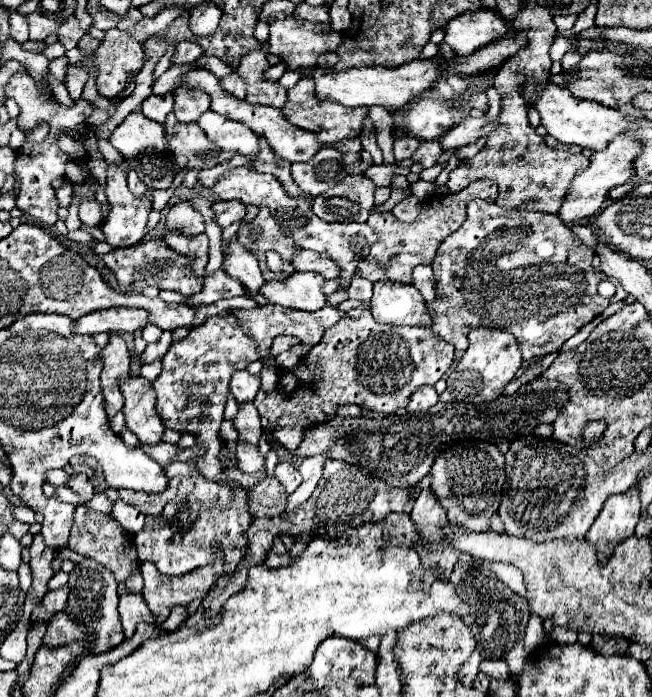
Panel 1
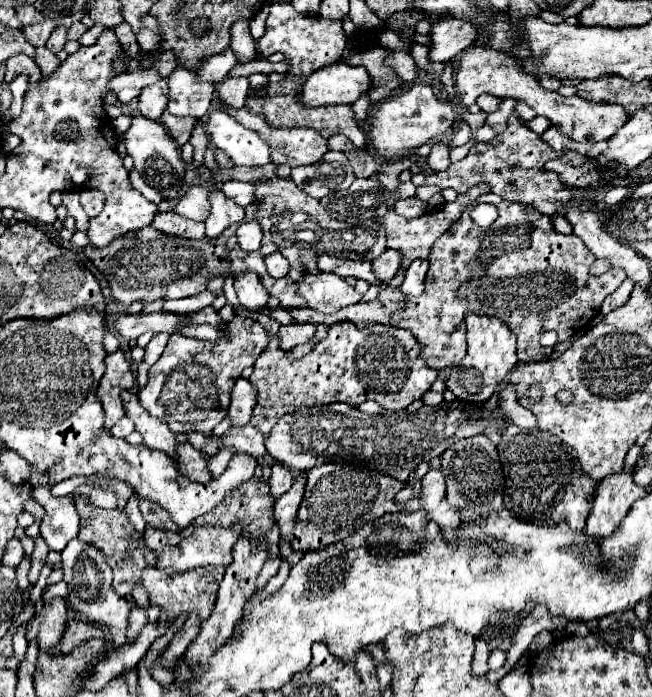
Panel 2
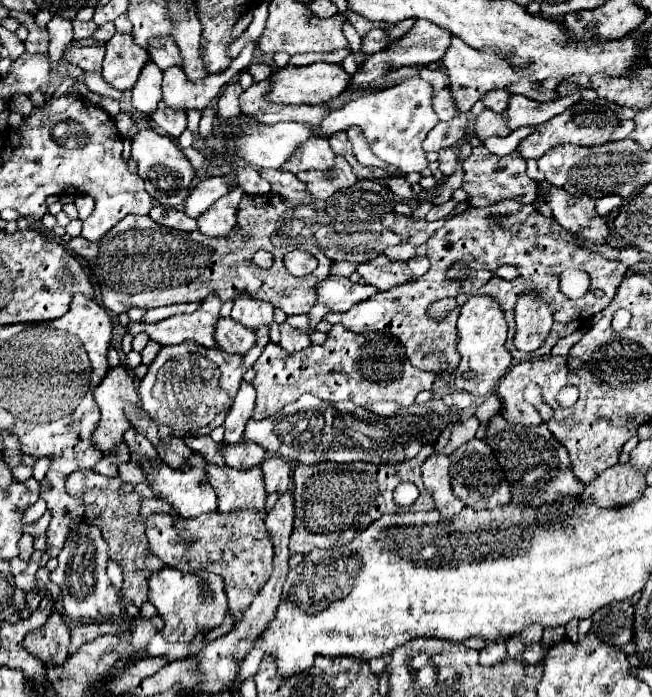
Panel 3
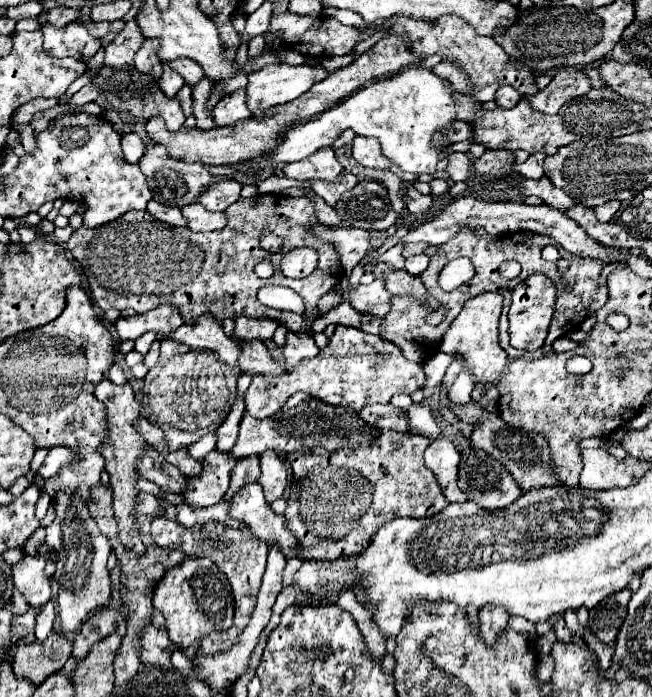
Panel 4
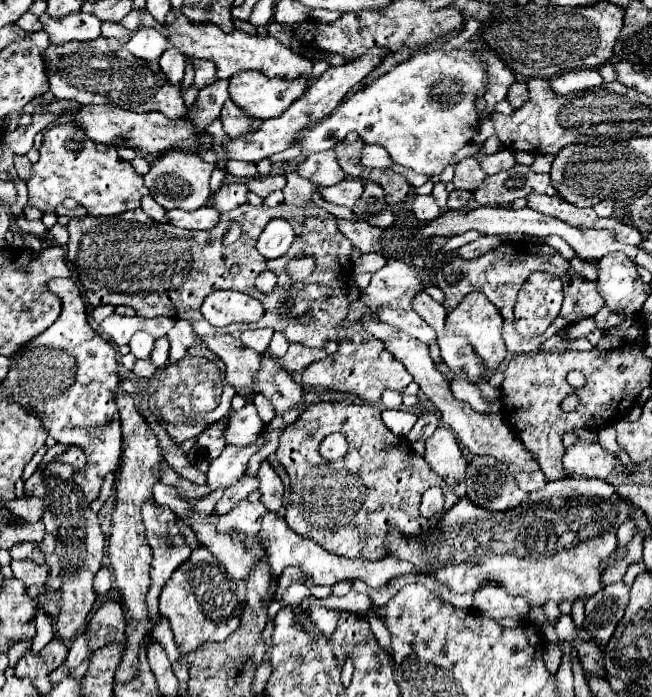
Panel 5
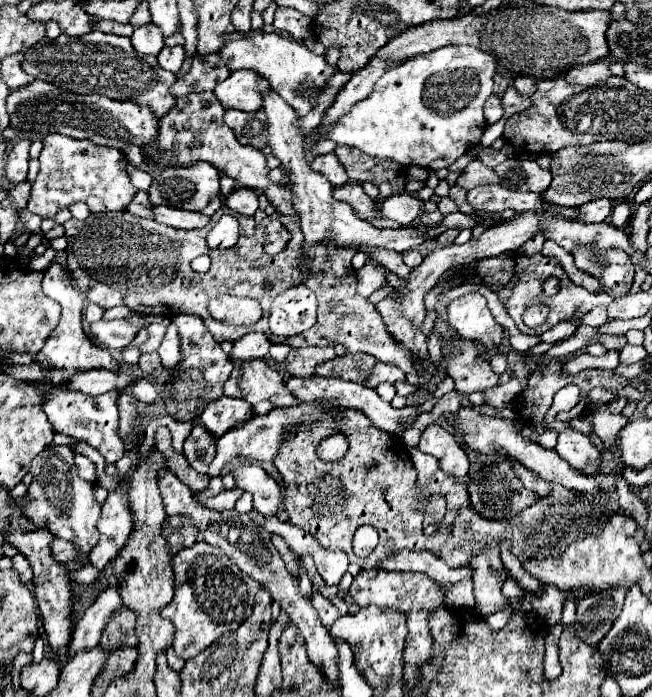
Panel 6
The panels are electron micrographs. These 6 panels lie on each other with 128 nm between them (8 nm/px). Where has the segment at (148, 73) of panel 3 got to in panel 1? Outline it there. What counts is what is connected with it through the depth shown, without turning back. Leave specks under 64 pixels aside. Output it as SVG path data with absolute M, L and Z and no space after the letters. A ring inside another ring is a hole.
M172 92L164 94L164 96L154 96L150 94L144 102L142 102L142 114L148 116L150 120L156 120L160 124L164 124L166 120L166 114L172 112L172 104L174 104L174 98L172 98Z

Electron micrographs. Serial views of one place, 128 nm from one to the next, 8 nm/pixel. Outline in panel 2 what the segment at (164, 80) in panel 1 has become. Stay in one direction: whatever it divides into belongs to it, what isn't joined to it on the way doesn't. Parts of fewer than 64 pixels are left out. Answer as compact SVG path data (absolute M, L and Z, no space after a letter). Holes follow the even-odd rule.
M228 48L226 52L222 54L216 54L216 56L210 56L204 66L200 70L196 70L202 80L212 80L212 82L224 82L228 78L228 72L232 70L232 66L236 66L238 60L236 60L236 54Z

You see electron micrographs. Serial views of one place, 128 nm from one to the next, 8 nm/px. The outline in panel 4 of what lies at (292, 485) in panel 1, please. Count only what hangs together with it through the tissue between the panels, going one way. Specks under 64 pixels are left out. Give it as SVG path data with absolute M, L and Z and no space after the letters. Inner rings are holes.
M268 450L264 454L260 454L260 466L262 466L262 476L258 480L258 484L264 488L264 496L266 502L272 504L274 500L282 498L282 494L286 490L286 468L278 456L278 452Z

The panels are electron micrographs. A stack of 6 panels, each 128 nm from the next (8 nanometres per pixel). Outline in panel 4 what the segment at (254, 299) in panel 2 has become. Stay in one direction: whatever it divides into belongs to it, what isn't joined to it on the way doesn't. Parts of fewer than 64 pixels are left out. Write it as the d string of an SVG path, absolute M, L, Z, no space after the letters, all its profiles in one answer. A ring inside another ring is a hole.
M242 316L240 320L236 320L234 336L242 342L252 342L252 340L268 342L268 340L272 340L276 328L278 328L278 324L274 320L248 320Z

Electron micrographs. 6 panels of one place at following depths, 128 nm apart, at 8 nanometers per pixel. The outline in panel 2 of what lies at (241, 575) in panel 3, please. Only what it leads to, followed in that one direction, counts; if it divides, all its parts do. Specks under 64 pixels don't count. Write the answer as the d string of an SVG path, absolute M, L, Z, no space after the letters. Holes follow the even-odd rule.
M252 478L248 482L244 482L240 488L232 490L210 514L204 514L200 516L192 526L204 526L204 524L210 524L210 526L220 526L220 528L242 528L240 536L248 536L248 538L266 538L266 544L268 544L268 558L264 562L264 568L262 572L258 574L258 580L256 580L256 588L262 588L266 586L266 582L278 572L280 568L280 532L276 528L276 524L272 524L272 504L274 504L274 498L270 496L270 488L266 482L258 480L258 478ZM140 500L140 508L142 508L142 514L150 522L152 528L180 530L178 524L174 520L170 520L170 516L164 512L164 508L160 508L160 504L154 504L154 502L148 502L148 500Z

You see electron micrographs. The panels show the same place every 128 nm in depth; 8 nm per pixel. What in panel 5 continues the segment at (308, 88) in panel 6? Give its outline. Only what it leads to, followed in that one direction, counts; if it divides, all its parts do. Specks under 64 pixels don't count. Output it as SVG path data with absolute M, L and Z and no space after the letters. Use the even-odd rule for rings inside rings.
M174 10L168 14L166 20L166 32L170 36L170 42L180 48L186 56L192 58L208 58L214 60L216 64L216 74L218 78L230 78L234 72L240 70L258 70L266 74L268 78L286 78L286 80L296 80L296 78L306 78L308 86L312 84L312 60L292 52L288 46L280 44L274 36L260 36L260 34L248 34L244 30L234 30L230 34L222 32L216 26L196 26L188 22L184 14L176 14Z

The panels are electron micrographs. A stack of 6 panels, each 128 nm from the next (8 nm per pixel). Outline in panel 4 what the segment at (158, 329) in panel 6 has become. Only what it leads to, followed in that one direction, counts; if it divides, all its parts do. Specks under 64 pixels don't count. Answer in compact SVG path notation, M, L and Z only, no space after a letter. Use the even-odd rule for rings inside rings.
M146 332L144 336L140 336L140 338L136 338L136 346L134 346L134 350L138 350L142 356L150 350L150 346L152 346L152 342L156 340L156 334L154 332Z

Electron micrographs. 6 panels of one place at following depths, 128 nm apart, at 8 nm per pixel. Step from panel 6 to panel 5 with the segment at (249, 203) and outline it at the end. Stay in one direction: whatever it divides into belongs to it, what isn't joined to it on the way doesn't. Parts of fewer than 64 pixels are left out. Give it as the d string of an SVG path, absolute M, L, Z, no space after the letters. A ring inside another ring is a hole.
M224 184L214 198L216 210L228 212L228 210L234 210L234 208L246 204L248 202L246 194L248 194L248 186L244 186L244 184Z

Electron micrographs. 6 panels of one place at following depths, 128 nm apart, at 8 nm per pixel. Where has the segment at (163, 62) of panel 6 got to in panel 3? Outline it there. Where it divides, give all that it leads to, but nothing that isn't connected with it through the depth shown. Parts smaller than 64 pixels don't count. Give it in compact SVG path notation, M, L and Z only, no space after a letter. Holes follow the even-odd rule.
M247 44L246 47L232 62L232 66L222 74L210 74L204 84L192 84L182 68L168 68L164 70L164 82L162 82L162 98L170 108L176 110L204 110L226 86L234 76L238 76L242 70L248 67L254 55L255 44Z

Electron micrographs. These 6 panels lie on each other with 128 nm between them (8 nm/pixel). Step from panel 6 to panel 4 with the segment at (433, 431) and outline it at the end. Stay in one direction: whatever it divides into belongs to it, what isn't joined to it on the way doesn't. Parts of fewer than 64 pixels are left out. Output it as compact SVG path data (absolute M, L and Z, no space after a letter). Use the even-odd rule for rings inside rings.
M440 434L426 448L426 466L434 472L448 502L466 500L464 492L458 488L458 464L460 464L460 452L456 450L456 444L448 436Z

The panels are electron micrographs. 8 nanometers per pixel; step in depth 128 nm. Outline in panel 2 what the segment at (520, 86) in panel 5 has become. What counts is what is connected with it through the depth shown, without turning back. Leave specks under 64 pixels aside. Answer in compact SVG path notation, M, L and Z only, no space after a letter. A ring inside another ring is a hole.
M484 94L484 96L480 96L478 100L476 100L476 104L480 106L480 110L484 110L484 112L496 112L496 108L498 108L498 104L500 104L500 98L498 96L492 96L492 94Z

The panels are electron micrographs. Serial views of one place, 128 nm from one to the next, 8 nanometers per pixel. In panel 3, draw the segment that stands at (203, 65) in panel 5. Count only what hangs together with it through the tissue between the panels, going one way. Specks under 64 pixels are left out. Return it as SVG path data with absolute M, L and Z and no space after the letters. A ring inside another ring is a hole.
M172 42L172 44L156 44L156 48L152 48L150 52L150 58L158 64L160 70L166 70L170 66L180 66L184 64L182 56L180 56L180 50L178 46Z

